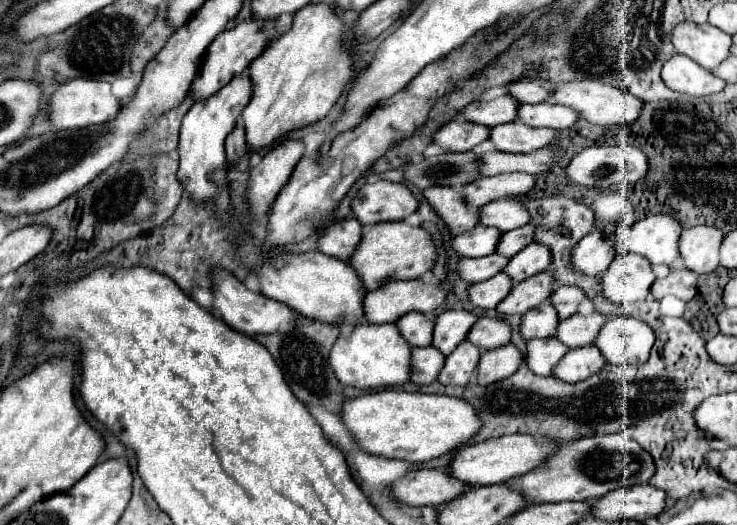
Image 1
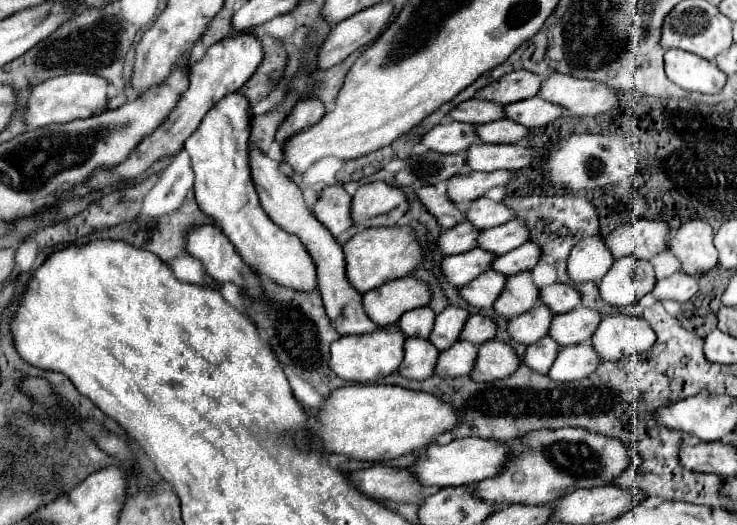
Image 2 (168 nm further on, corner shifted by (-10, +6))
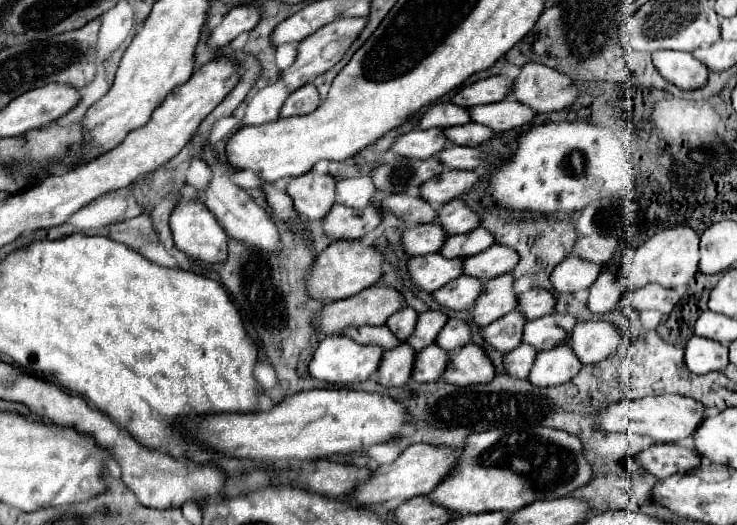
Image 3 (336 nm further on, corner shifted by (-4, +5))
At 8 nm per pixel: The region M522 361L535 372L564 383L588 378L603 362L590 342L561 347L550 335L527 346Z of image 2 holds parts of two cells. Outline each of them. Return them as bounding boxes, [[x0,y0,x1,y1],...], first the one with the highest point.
[[522,335,561,375],[547,342,602,383]]

